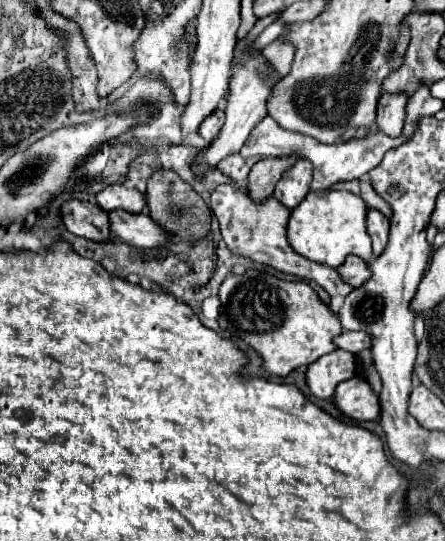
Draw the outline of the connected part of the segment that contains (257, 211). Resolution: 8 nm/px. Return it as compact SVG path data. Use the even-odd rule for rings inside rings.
M220 185L212 191L210 209L218 217L222 237L234 255L252 259L260 265L268 265L276 271L282 271L282 273L288 273L288 275L294 275L294 277L300 277L306 281L316 281L330 297L334 297L334 295L346 297L350 293L352 287L340 279L336 269L318 265L318 263L294 253L294 249L290 249L290 245L286 241L286 225L288 225L290 209L286 209L276 197L266 197L262 201L254 201L250 197L250 191L246 185L238 185L238 187L236 185Z

